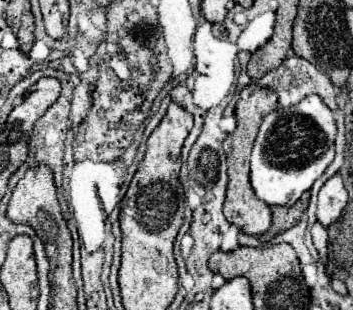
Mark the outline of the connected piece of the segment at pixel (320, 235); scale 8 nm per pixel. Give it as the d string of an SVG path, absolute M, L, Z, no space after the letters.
M315 221L311 227L311 235L313 235L313 243L321 255L321 261L327 263L327 229L319 221Z

